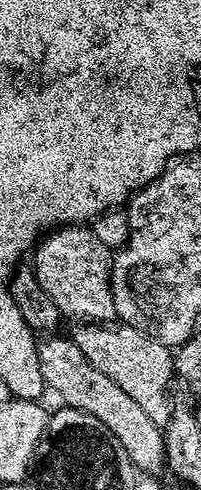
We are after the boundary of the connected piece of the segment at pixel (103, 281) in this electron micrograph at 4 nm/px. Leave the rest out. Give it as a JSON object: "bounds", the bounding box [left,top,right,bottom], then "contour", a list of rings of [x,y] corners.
{"bounds":[33,226,116,324],"contour":[[[60,226],[44,235],[34,249],[35,264],[33,271],[37,282],[41,282],[41,290],[57,302],[60,313],[64,317],[72,316],[75,322],[101,324],[116,319],[113,290],[111,289],[112,249],[106,248],[97,238],[97,234],[87,226]]]}

